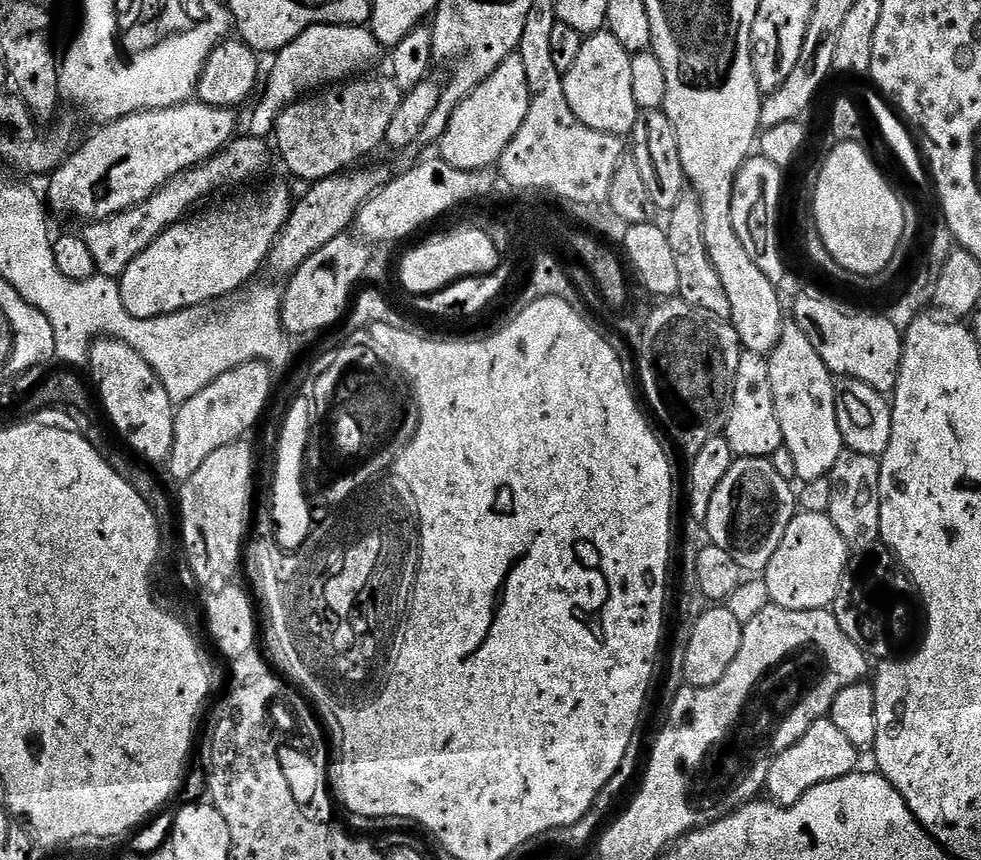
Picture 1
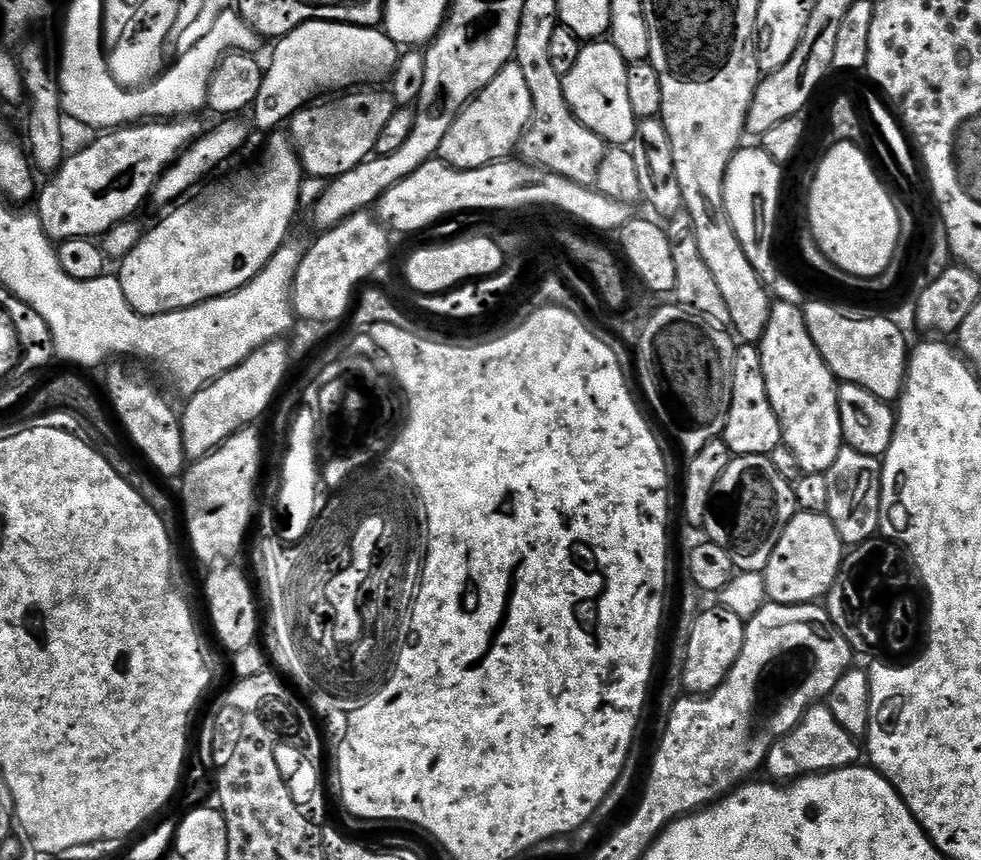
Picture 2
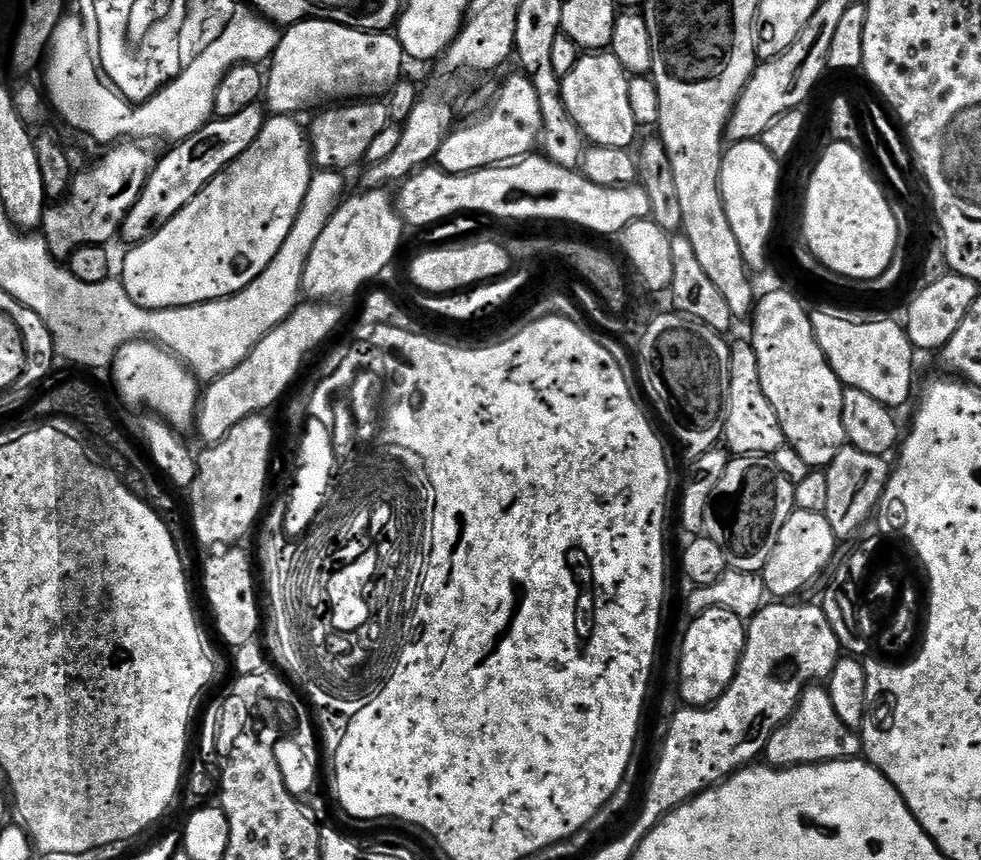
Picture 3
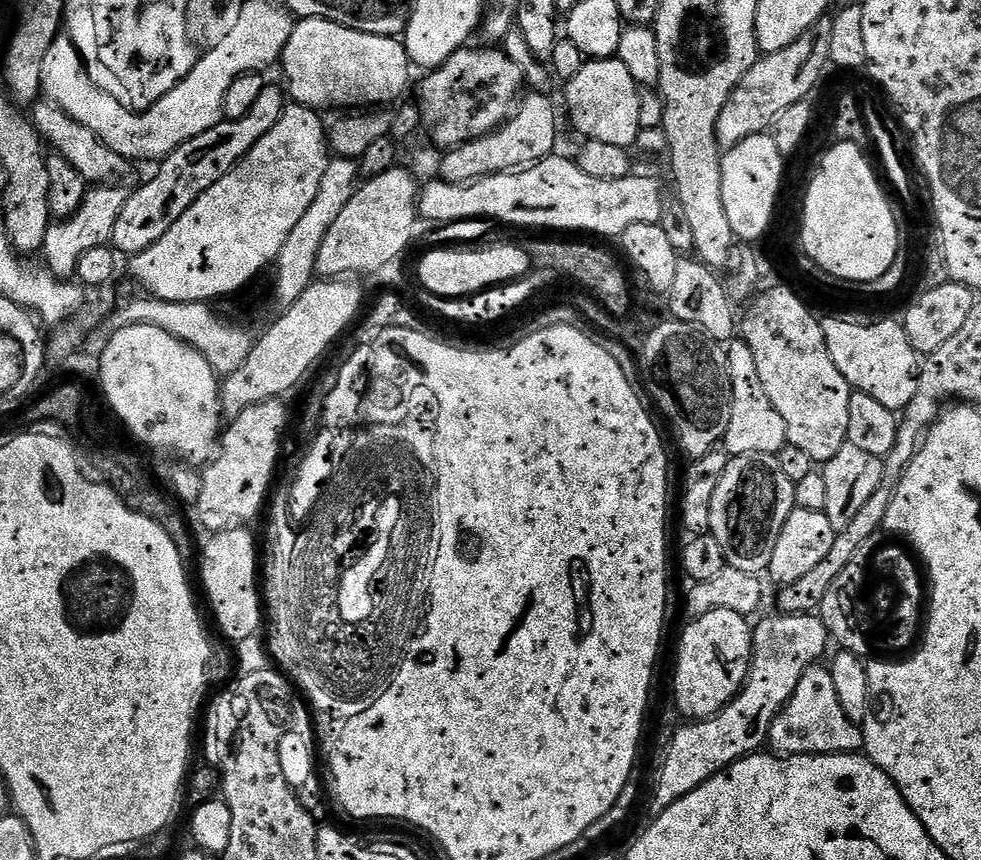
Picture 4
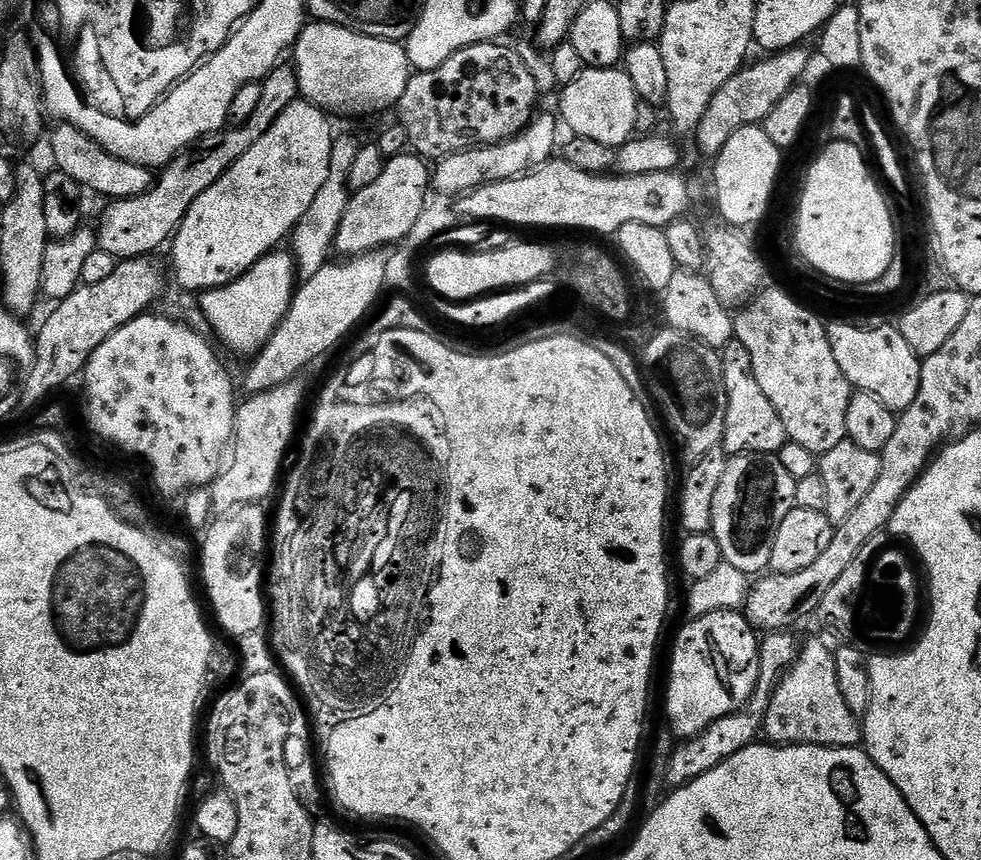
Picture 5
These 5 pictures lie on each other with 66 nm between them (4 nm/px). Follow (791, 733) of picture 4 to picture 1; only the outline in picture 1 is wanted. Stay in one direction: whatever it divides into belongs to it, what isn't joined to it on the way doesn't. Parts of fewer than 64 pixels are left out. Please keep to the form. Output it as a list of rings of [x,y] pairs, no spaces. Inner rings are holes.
[[[831,718],[816,720],[814,726],[810,726],[810,730],[806,730],[806,734],[802,734],[802,738],[790,746],[790,750],[782,750],[782,754],[774,758],[764,783],[767,799],[782,808],[794,806],[794,802],[798,802],[806,790],[857,771],[859,764],[856,763],[859,760],[862,760],[862,753],[842,735],[838,726],[834,726]]]

